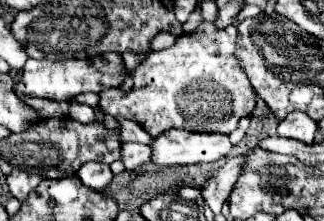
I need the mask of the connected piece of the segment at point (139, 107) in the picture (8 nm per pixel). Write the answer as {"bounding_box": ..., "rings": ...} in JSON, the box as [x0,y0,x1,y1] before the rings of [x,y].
{"bounding_box":[100,22,254,136],"rings":[[[202,22],[194,34],[184,34],[176,40],[174,46],[166,50],[154,50],[148,52],[146,58],[134,68],[126,68],[126,76],[132,76],[134,86],[124,92],[120,86],[108,88],[100,92],[100,110],[114,118],[128,118],[138,122],[150,136],[160,134],[168,128],[184,128],[184,130],[196,130],[196,132],[224,132],[230,134],[238,120],[242,116],[248,116],[254,110],[254,92],[246,78],[246,72],[234,58],[234,46],[236,46],[238,30],[236,26],[228,26],[224,30],[218,30],[212,22]]]}

